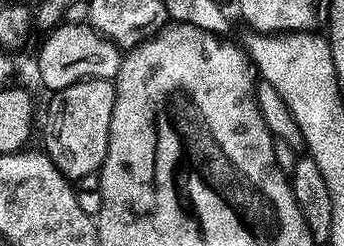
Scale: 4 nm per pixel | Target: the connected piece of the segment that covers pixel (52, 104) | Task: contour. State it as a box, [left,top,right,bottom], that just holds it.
[44,79,115,180]

